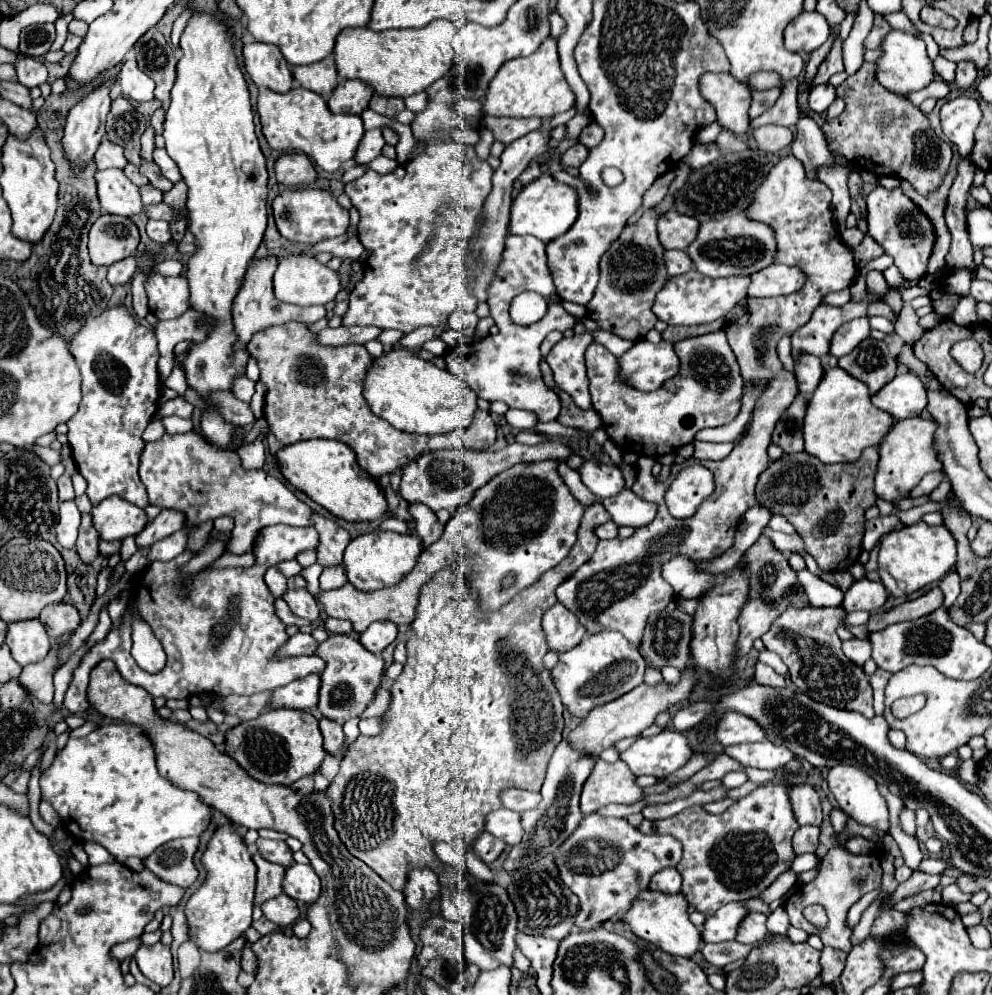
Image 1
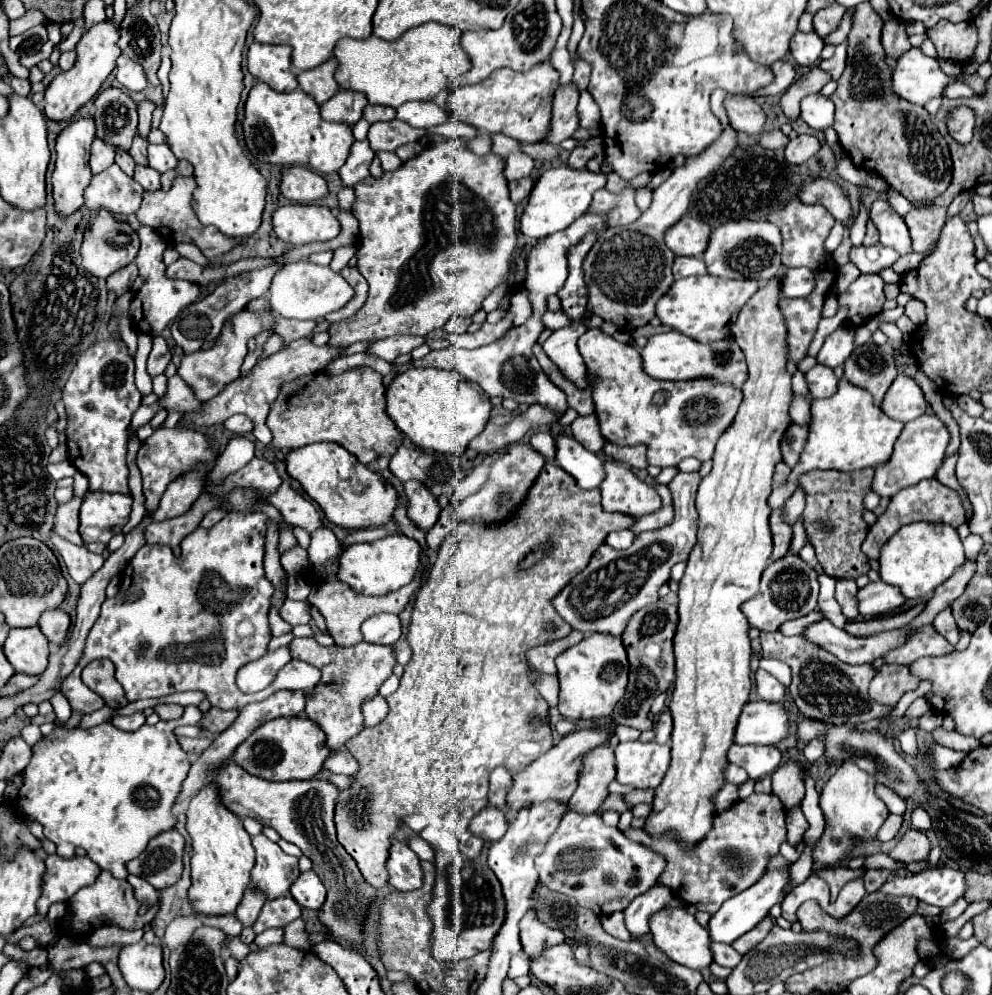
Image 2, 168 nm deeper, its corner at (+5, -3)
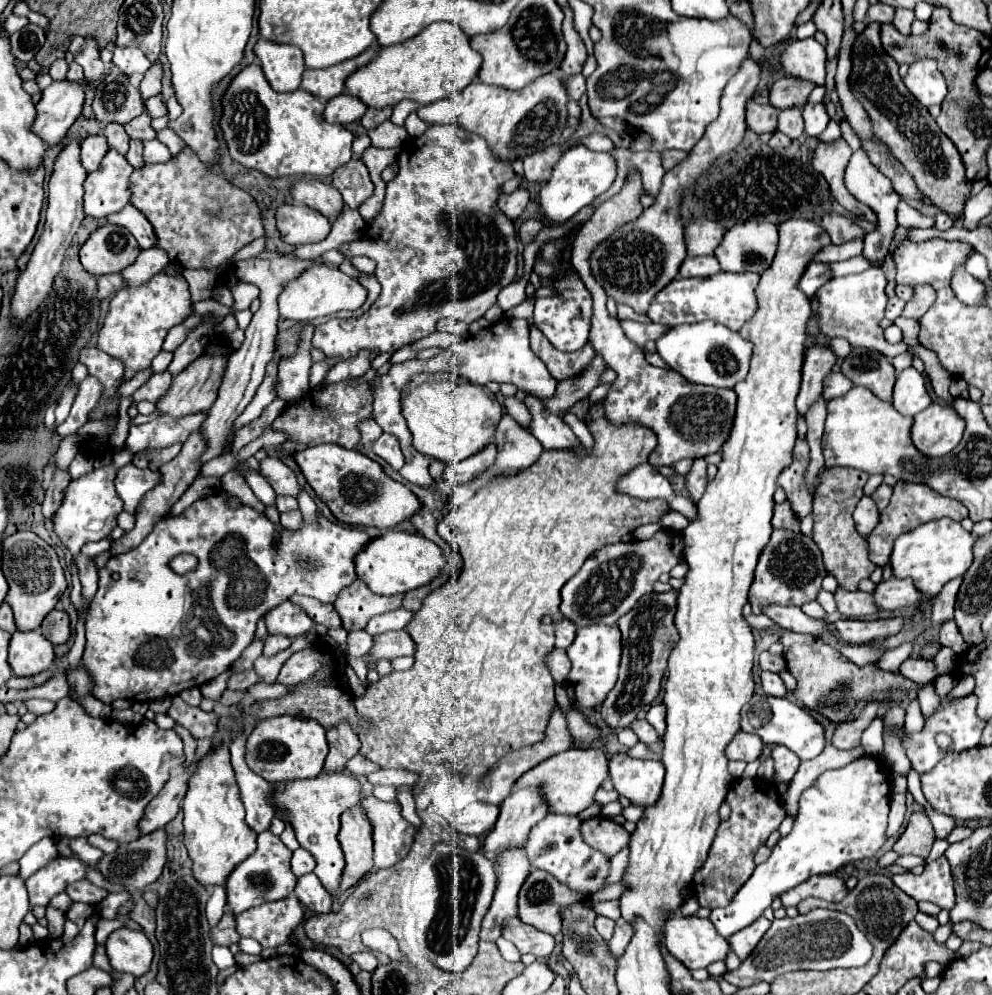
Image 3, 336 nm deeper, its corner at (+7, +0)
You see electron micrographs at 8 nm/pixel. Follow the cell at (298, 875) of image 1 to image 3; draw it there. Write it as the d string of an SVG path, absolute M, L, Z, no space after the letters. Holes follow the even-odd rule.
M309 872L309 874L305 874L305 876L301 876L297 880L295 896L299 898L299 902L303 906L307 906L309 910L313 910L317 914L331 912L331 900L333 900L333 896L323 888L321 880L313 872Z

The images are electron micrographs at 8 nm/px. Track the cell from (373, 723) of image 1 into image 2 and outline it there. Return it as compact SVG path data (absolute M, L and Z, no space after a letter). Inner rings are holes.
M375 695L375 697L371 697L369 701L363 703L361 711L363 711L363 717L365 717L365 727L373 727L373 725L377 725L385 719L385 715L389 713L389 707L387 707L387 701L381 695Z

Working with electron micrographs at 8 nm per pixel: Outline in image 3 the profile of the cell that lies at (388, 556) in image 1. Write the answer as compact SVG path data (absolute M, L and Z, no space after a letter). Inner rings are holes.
M387 530L383 536L373 538L365 546L365 550L361 550L355 558L357 578L363 580L369 586L369 590L373 590L375 594L385 594L385 596L405 594L413 588L431 582L443 566L445 566L445 558L437 544L433 544L423 536L401 530Z

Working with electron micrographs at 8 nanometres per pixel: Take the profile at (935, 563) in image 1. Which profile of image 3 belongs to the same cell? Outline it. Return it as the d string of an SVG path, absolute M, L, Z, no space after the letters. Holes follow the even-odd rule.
M949 518L931 520L927 524L921 524L919 528L901 534L895 540L893 554L891 554L891 568L895 578L913 578L917 590L921 590L923 596L937 596L941 588L967 572L967 568L973 562L973 542L975 536L971 532L965 532L963 526Z

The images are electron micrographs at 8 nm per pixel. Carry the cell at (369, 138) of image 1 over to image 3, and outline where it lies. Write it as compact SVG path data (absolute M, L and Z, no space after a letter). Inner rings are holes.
M353 156L345 166L333 172L333 186L341 192L345 204L351 208L357 208L373 192L369 170L365 162L357 156Z

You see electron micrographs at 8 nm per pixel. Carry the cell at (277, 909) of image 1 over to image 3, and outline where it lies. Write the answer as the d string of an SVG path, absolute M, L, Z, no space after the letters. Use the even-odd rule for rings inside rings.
M295 896L281 902L265 902L237 916L237 932L255 938L263 948L287 942L297 924L303 922L303 906Z

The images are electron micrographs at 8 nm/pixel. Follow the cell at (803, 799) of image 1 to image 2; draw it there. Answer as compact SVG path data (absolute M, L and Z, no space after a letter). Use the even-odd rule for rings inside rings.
M789 759L773 773L773 793L783 801L785 809L801 803L805 797L805 785L801 779L801 765L797 759Z

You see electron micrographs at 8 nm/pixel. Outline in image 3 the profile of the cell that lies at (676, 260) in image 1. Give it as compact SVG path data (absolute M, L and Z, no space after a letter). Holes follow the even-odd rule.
M687 256L685 262L681 264L681 270L679 274L681 276L711 276L711 274L717 274L721 270L719 262L715 256Z

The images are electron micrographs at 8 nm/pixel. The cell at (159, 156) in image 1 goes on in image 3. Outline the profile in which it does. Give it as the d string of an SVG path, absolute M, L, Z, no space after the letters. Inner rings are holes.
M157 138L145 142L145 152L143 158L147 164L157 164L157 162L167 162L171 160L171 152L165 144L161 144Z

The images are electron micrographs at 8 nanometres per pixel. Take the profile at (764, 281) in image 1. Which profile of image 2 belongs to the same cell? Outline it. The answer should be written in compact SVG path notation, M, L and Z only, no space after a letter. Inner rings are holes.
M807 267L787 269L783 275L783 297L807 297L815 289L815 273Z

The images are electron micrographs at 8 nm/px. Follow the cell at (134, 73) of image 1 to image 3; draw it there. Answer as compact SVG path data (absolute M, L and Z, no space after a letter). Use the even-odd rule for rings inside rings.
M115 48L113 50L113 64L127 76L145 74L151 68L151 62L139 48Z

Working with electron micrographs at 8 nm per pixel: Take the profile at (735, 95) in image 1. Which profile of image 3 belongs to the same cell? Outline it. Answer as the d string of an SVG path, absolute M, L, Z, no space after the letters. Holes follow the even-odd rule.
M753 100L747 104L747 128L761 134L761 132L775 132L777 130L777 110L773 106L763 106Z

